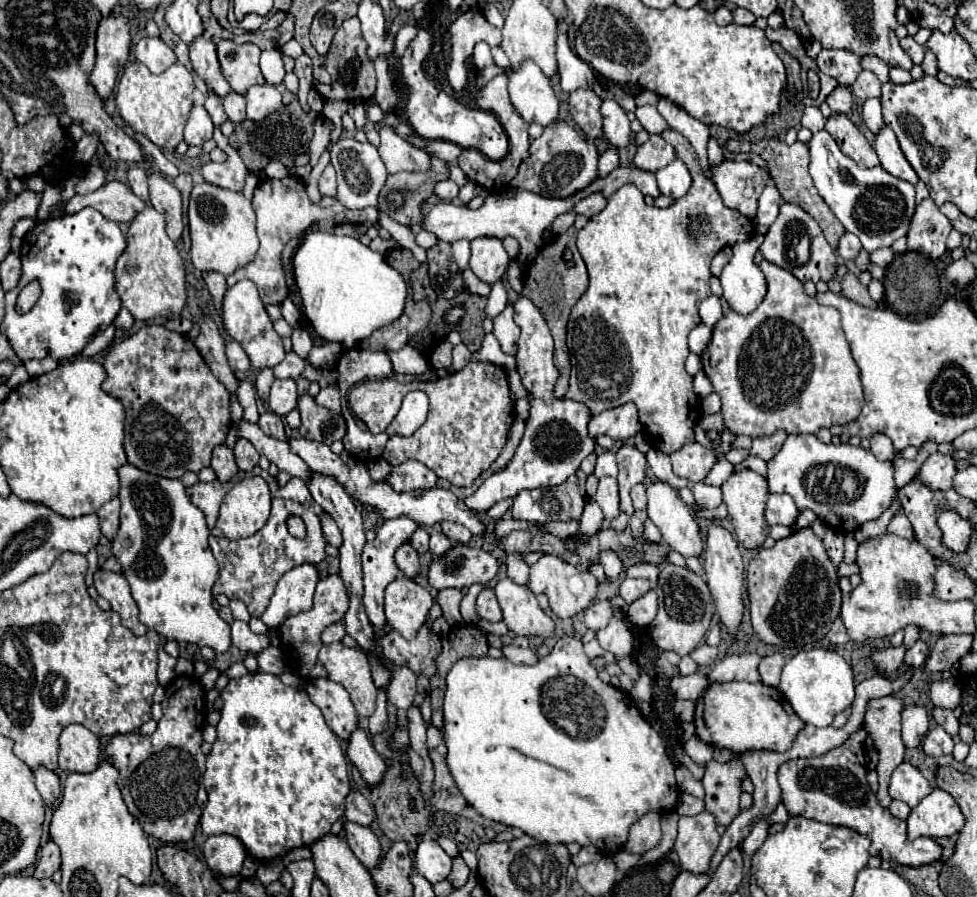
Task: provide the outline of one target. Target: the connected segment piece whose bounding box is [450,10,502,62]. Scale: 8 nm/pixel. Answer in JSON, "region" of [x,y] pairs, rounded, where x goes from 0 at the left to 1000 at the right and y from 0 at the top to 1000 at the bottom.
{"region":[[[479,11],[461,29],[463,38],[463,67],[477,69],[489,47],[504,47],[510,51],[514,38],[508,29],[499,27],[491,11]]]}

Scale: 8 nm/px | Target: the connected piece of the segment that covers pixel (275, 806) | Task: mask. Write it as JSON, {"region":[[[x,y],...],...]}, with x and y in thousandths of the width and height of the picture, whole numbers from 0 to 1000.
{"region":[[[256,749],[250,756],[235,758],[225,776],[229,787],[221,809],[223,821],[211,843],[209,878],[213,883],[213,894],[207,903],[205,921],[211,932],[242,932],[260,959],[276,963],[291,957],[301,945],[317,943],[338,928],[340,919],[352,910],[354,885],[358,883],[354,845],[328,789],[317,783],[313,771],[291,765],[285,754]]]}

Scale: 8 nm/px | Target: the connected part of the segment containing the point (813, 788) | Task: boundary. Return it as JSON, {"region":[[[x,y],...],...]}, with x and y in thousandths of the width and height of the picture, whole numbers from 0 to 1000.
{"region":[[[880,812],[876,818],[872,818],[862,832],[845,838],[843,843],[837,845],[817,845],[817,847],[809,847],[805,852],[798,854],[796,858],[796,872],[800,878],[800,896],[805,899],[809,910],[825,910],[837,916],[845,916],[845,919],[856,919],[856,921],[866,921],[872,923],[880,930],[888,930],[893,941],[890,941],[890,954],[899,954],[903,959],[913,959],[917,963],[925,963],[925,965],[946,965],[946,963],[954,963],[956,959],[962,957],[964,945],[954,936],[954,934],[938,934],[938,936],[929,936],[927,934],[927,916],[915,912],[907,901],[899,899],[897,894],[897,885],[890,881],[888,872],[886,872],[886,838],[884,838],[884,823],[886,823],[886,814]]]}

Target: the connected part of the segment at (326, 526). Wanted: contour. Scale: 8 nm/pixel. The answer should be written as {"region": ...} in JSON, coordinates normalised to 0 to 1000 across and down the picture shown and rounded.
{"region":[[[330,573],[330,591],[332,591],[332,600],[336,606],[348,611],[350,609],[350,598],[348,591],[344,586],[344,582],[338,577],[338,573]]]}

